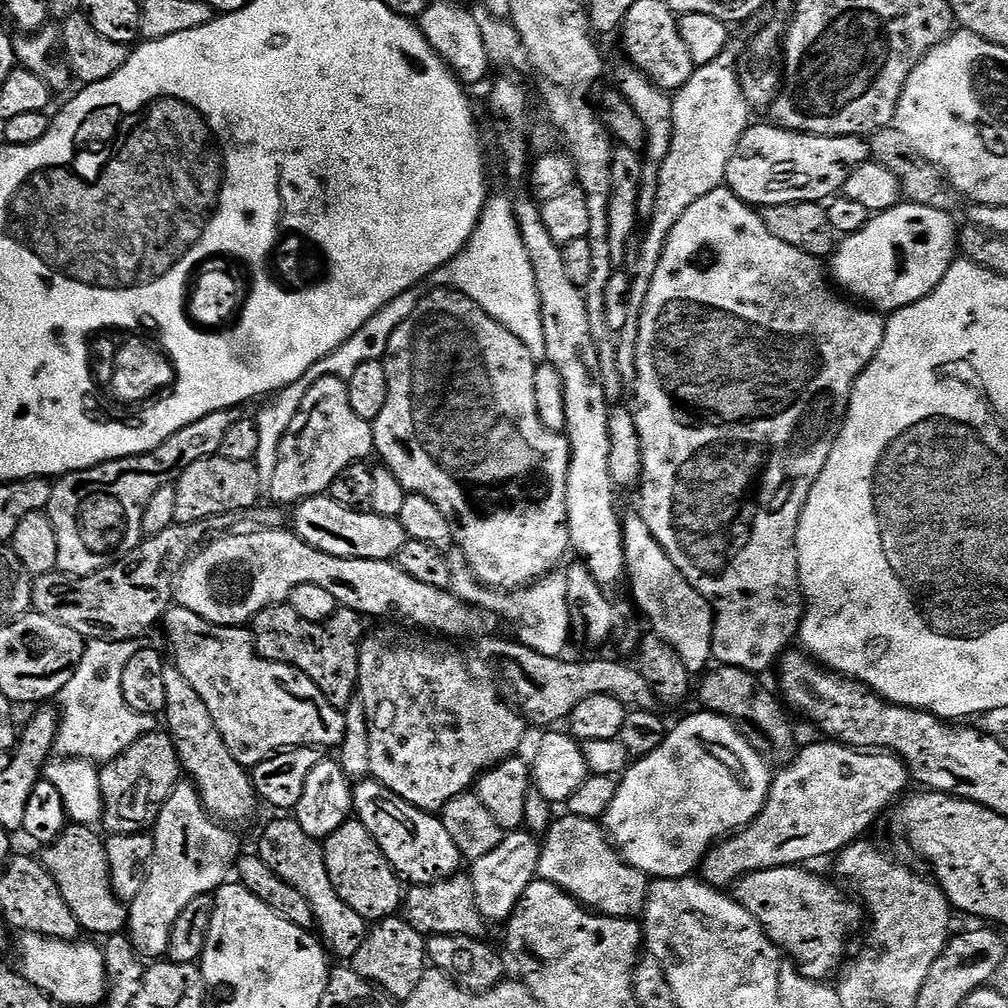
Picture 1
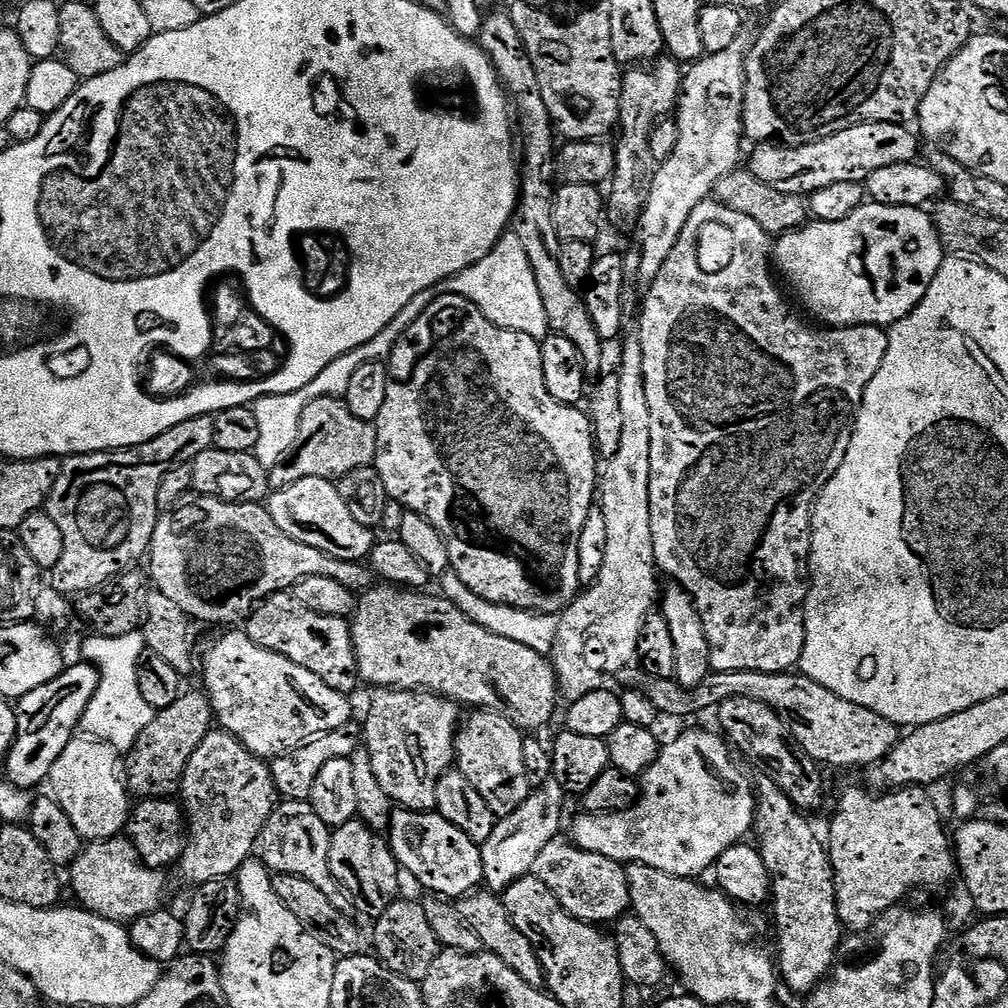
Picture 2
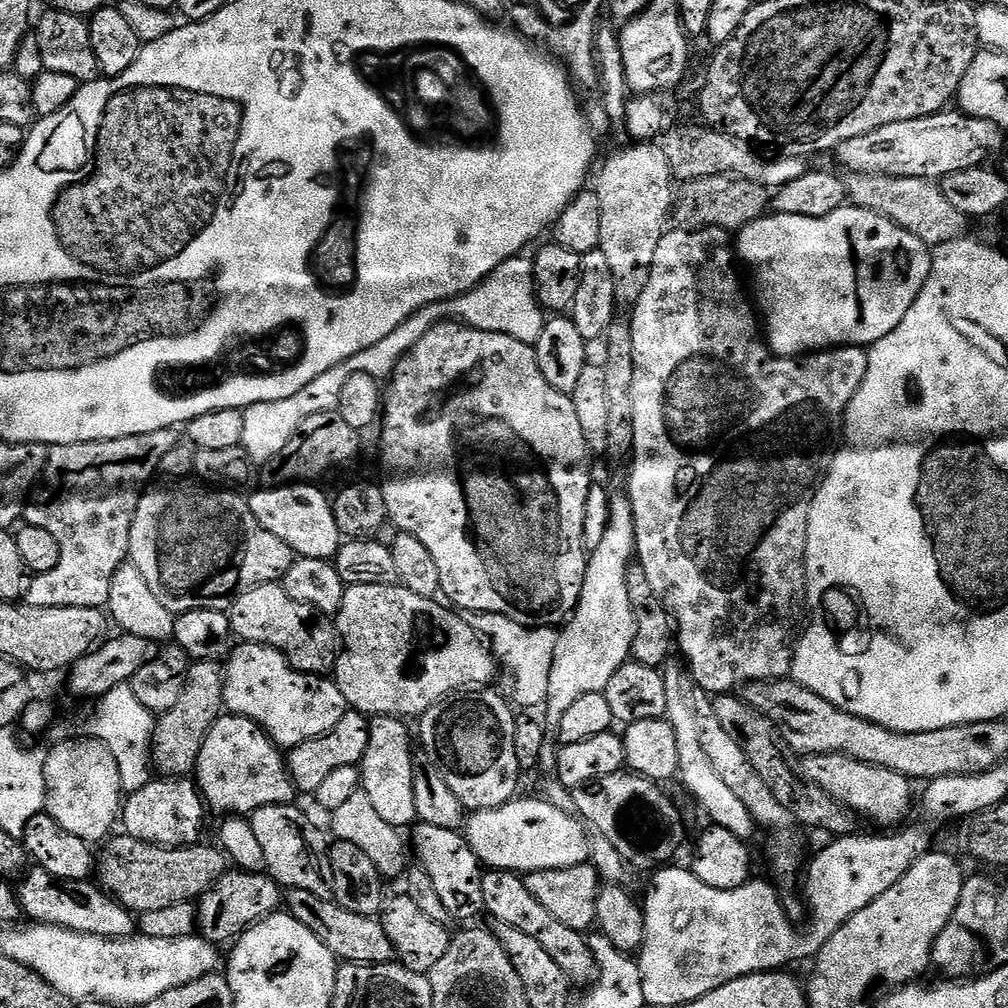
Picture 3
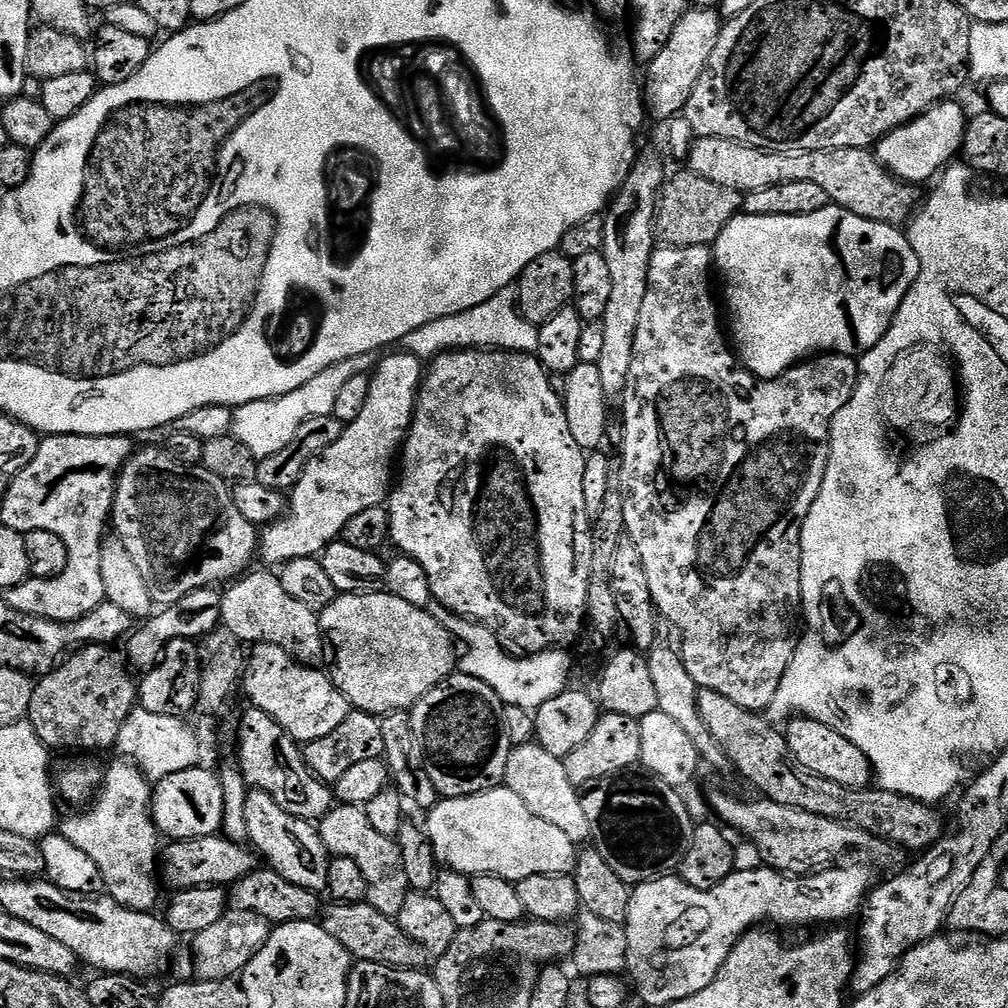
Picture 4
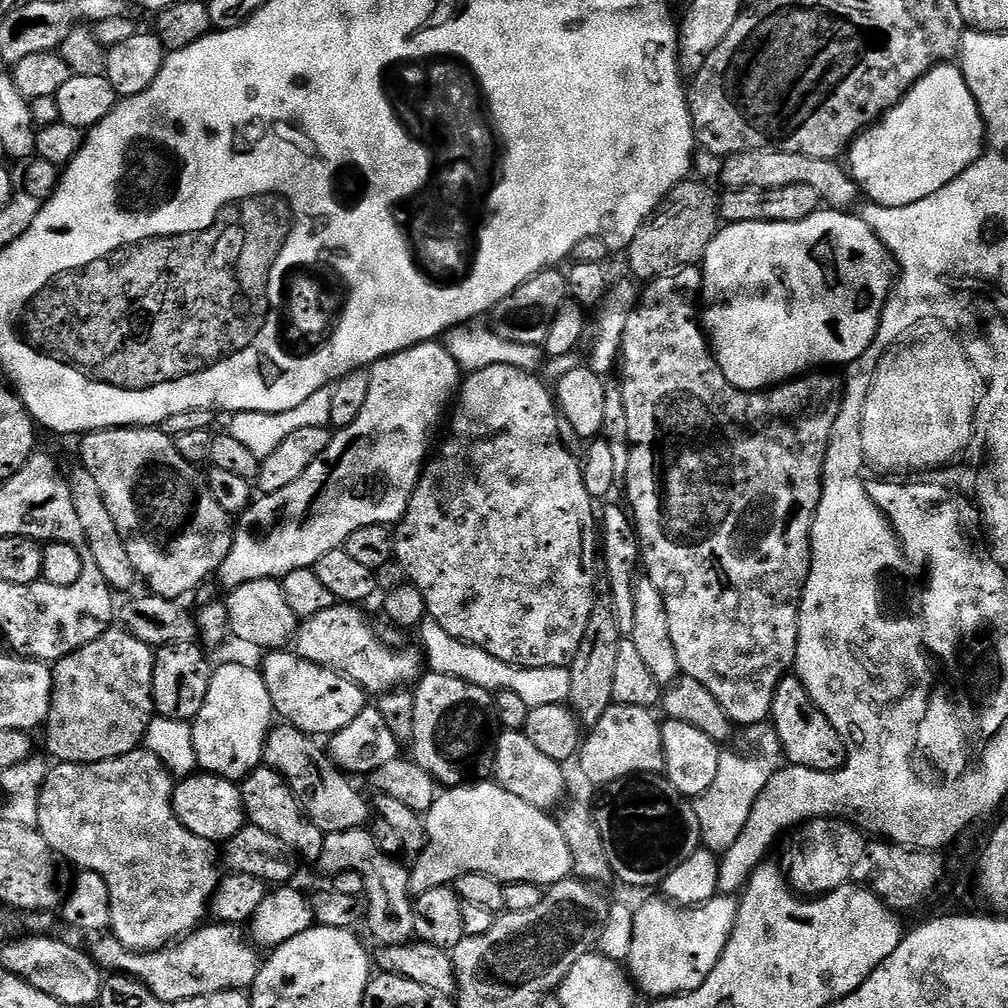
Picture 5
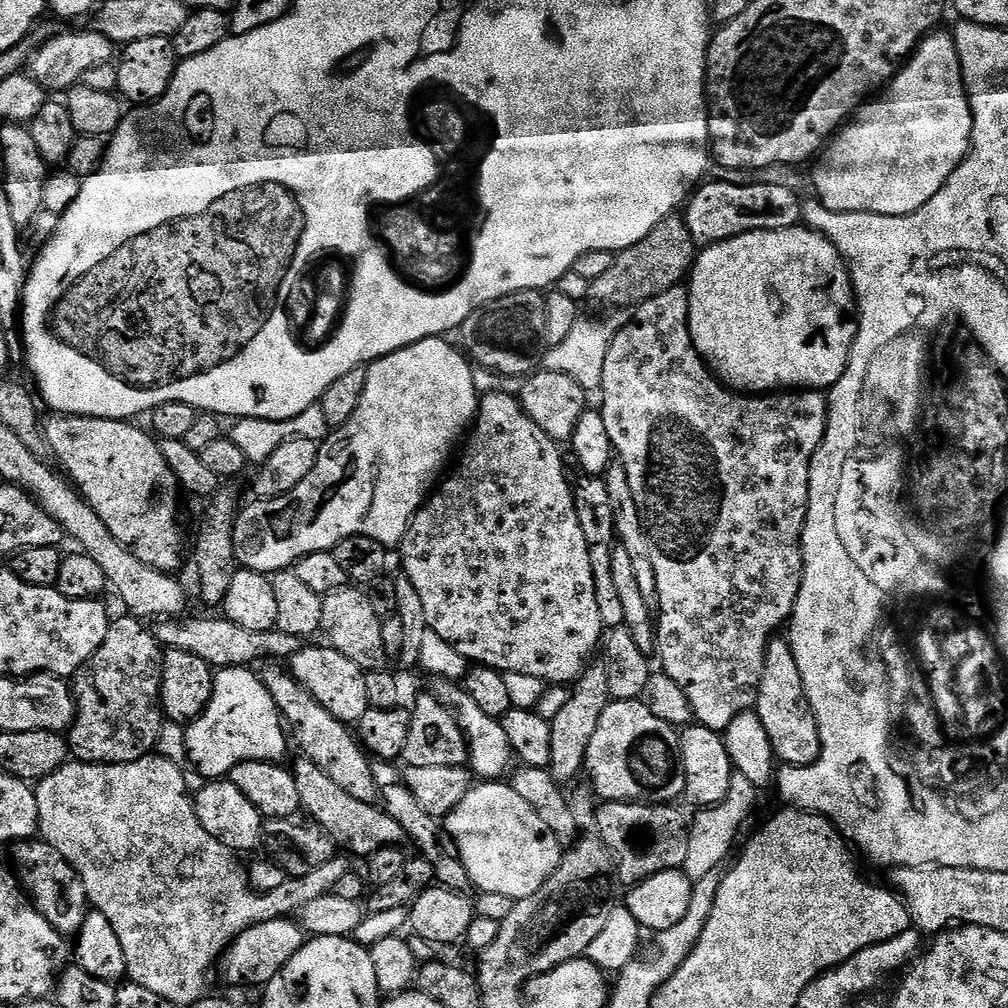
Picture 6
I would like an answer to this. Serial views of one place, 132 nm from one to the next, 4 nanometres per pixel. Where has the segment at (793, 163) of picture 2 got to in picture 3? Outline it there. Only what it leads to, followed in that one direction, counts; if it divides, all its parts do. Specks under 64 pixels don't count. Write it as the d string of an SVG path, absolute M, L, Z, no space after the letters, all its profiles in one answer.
M945 110L910 122L890 122L890 126L870 130L870 134L860 134L835 148L834 157L848 174L926 178L943 182L950 174L958 174L958 170L987 165L995 152L1003 150L1004 136L1005 129L999 124L965 116L959 110Z

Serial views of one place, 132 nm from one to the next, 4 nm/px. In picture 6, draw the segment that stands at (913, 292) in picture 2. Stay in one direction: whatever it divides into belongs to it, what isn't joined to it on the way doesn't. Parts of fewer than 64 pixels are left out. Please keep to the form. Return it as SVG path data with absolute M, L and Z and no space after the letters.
M797 226L782 230L770 230L769 232L758 230L757 232L738 234L734 238L723 240L717 244L707 245L697 255L686 287L690 298L690 314L688 315L690 338L708 369L724 387L731 388L733 392L741 394L772 394L779 388L784 390L827 390L838 382L838 378L842 378L848 360L852 357L852 343L856 337L858 323L856 291L852 288L852 271L848 269L844 255L831 240L827 240L815 229Z

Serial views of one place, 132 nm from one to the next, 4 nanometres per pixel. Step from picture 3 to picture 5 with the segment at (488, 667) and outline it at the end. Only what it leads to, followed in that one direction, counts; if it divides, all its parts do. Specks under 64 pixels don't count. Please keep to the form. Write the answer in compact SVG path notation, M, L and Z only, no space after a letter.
M336 603L330 610L322 610L322 614L314 614L307 617L299 625L294 637L294 651L306 662L314 662L323 668L333 668L338 674L350 678L366 694L383 694L403 689L413 682L419 681L422 675L422 656L415 648L391 648L388 644L380 641L378 633L372 629L372 624L360 613L361 609L355 604Z

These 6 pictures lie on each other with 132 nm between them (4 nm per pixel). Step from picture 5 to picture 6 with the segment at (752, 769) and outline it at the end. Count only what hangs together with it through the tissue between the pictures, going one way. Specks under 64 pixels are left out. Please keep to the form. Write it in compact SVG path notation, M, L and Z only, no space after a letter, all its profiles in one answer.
M739 770L733 773L731 788L719 803L709 808L697 809L691 817L688 833L687 862L689 875L693 879L700 879L717 871L720 864L727 858L750 810L756 802L758 786Z

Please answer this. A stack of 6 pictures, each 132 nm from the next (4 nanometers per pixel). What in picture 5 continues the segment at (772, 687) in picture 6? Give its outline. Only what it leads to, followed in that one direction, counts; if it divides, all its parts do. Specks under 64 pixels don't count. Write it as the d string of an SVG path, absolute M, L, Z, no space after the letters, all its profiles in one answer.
M789 674L774 690L770 721L777 728L778 738L787 756L787 763L798 768L812 768L816 772L835 772L844 764L844 743L830 726L830 722L808 699L808 692L795 675Z

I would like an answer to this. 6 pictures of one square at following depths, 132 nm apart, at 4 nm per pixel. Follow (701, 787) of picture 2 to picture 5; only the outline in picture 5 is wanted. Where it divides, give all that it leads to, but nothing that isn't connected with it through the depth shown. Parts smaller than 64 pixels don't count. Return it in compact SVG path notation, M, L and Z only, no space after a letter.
M495 782L466 784L462 788L450 788L437 795L434 806L426 813L428 844L420 856L415 857L408 874L408 891L413 897L426 894L426 890L451 885L461 874L477 872L491 876L504 884L530 882L541 886L557 884L559 880L573 875L570 846L562 838L562 830L555 819L552 820L543 808L530 806L522 798L514 798L506 789Z

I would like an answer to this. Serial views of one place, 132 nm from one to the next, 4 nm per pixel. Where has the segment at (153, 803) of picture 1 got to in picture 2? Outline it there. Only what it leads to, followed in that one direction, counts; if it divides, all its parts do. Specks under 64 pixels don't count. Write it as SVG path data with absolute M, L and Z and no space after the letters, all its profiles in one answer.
M203 691L177 695L170 706L159 709L137 736L126 753L128 761L123 762L122 772L128 775L128 788L137 792L140 798L164 798L168 791L180 782L190 754L194 754L202 734L213 727L212 709Z

